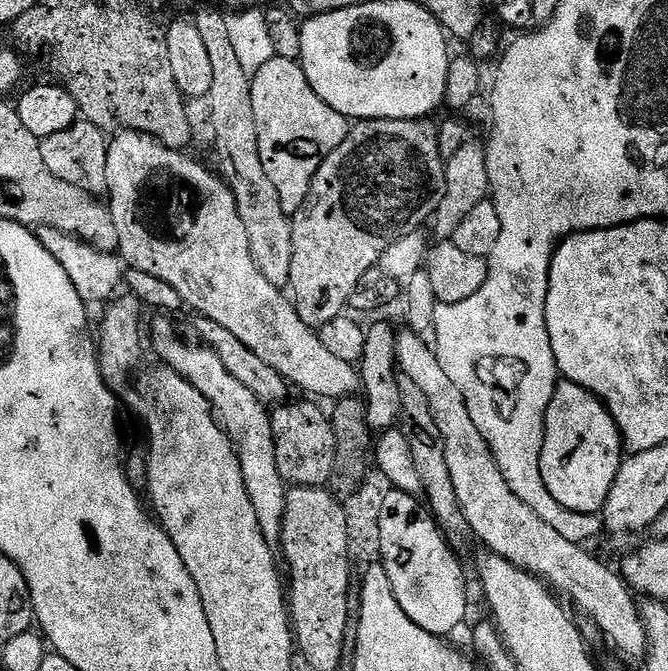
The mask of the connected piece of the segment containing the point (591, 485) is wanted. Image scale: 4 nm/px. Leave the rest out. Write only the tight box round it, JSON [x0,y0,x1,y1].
[540,379,621,516]

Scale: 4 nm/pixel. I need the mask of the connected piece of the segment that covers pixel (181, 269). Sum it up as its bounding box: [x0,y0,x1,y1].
[104,130,361,402]

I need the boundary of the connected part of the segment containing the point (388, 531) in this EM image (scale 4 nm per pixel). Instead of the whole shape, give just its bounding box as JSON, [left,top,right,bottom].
[380,490,470,638]

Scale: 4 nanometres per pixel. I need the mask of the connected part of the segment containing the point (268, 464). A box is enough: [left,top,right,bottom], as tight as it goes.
[152,314,288,545]

